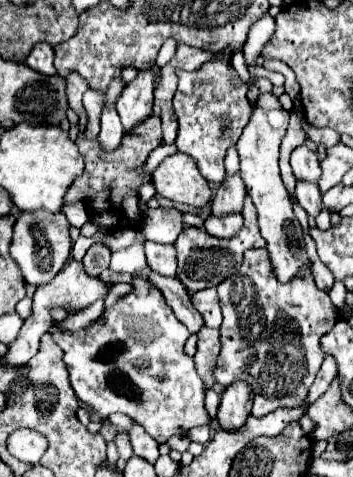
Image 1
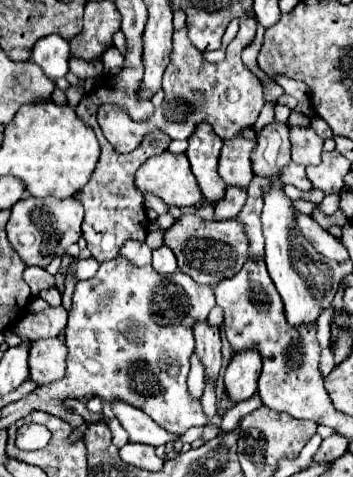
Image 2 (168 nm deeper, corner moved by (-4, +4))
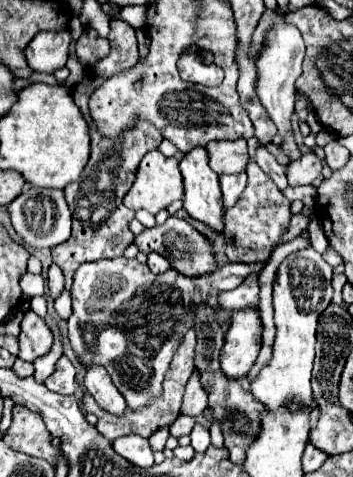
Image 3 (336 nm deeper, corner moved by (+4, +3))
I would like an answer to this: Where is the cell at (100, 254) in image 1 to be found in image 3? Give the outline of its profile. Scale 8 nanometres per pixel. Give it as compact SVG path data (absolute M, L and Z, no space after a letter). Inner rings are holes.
M62 291L62 295L54 301L54 309L58 313L58 317L62 321L68 321L70 313L72 313L72 307L70 307L70 293L68 291Z

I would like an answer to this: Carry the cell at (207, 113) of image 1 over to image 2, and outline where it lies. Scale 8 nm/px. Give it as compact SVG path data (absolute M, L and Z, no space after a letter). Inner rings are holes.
M200 124L194 128L192 136L188 138L188 148L186 148L186 156L190 160L198 186L204 198L212 204L216 204L226 190L226 184L224 180L220 180L216 168L216 160L220 156L222 144L224 142L220 140L220 136L216 136L216 132L212 132L210 124Z

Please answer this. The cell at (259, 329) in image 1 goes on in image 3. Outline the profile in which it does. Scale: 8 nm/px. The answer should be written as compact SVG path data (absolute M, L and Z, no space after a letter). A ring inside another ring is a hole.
M250 275L236 289L222 291L218 303L224 309L230 309L230 311L240 311L240 309L246 309L246 307L256 307L258 305L258 277Z

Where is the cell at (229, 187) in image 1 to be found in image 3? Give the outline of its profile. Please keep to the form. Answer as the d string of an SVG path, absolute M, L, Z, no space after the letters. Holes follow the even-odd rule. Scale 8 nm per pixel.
M234 139L234 141L210 141L206 145L206 151L210 155L210 167L222 175L238 175L246 169L248 165L248 151L246 151L246 141L244 139Z

